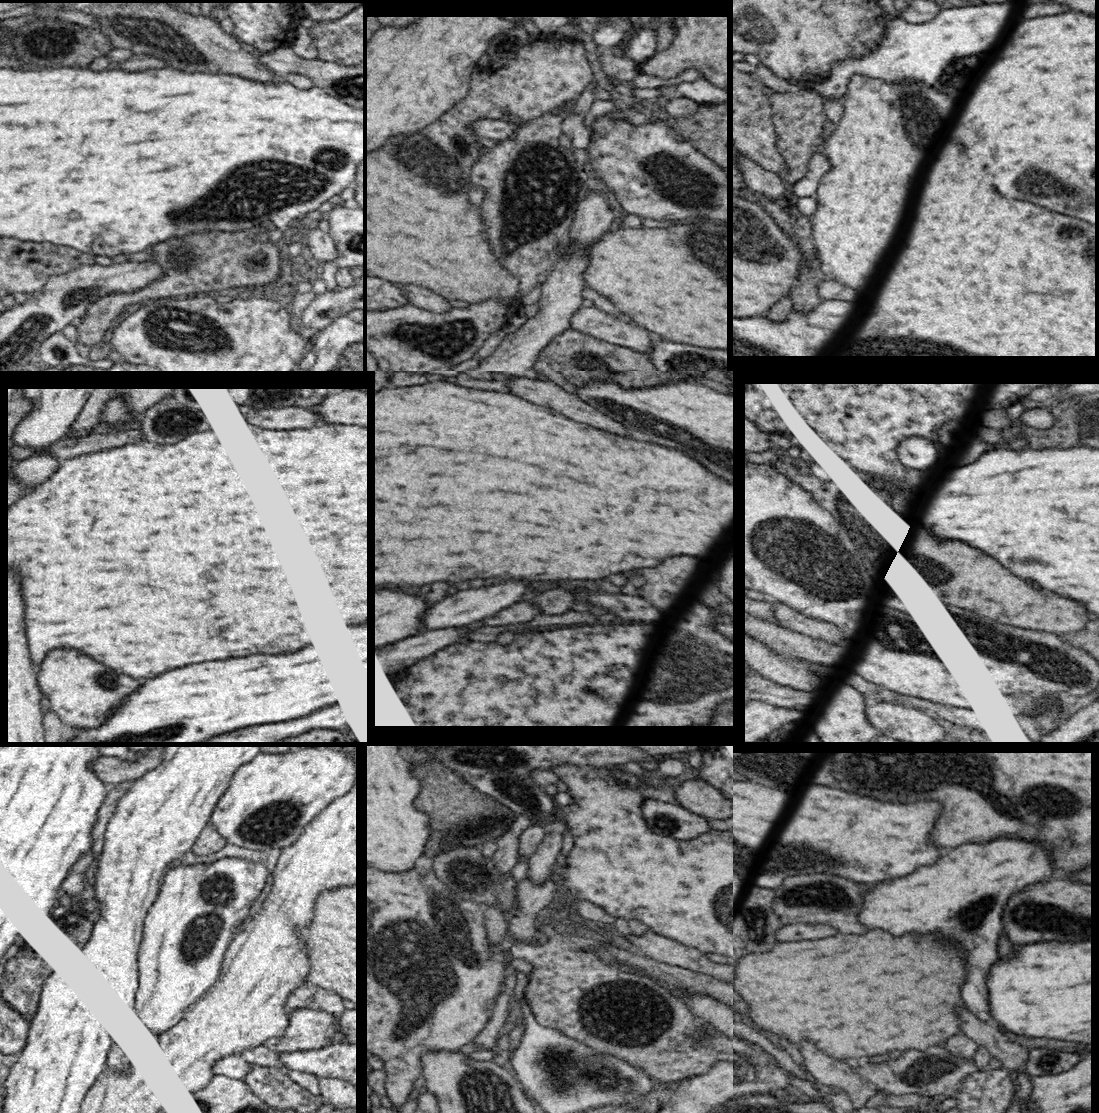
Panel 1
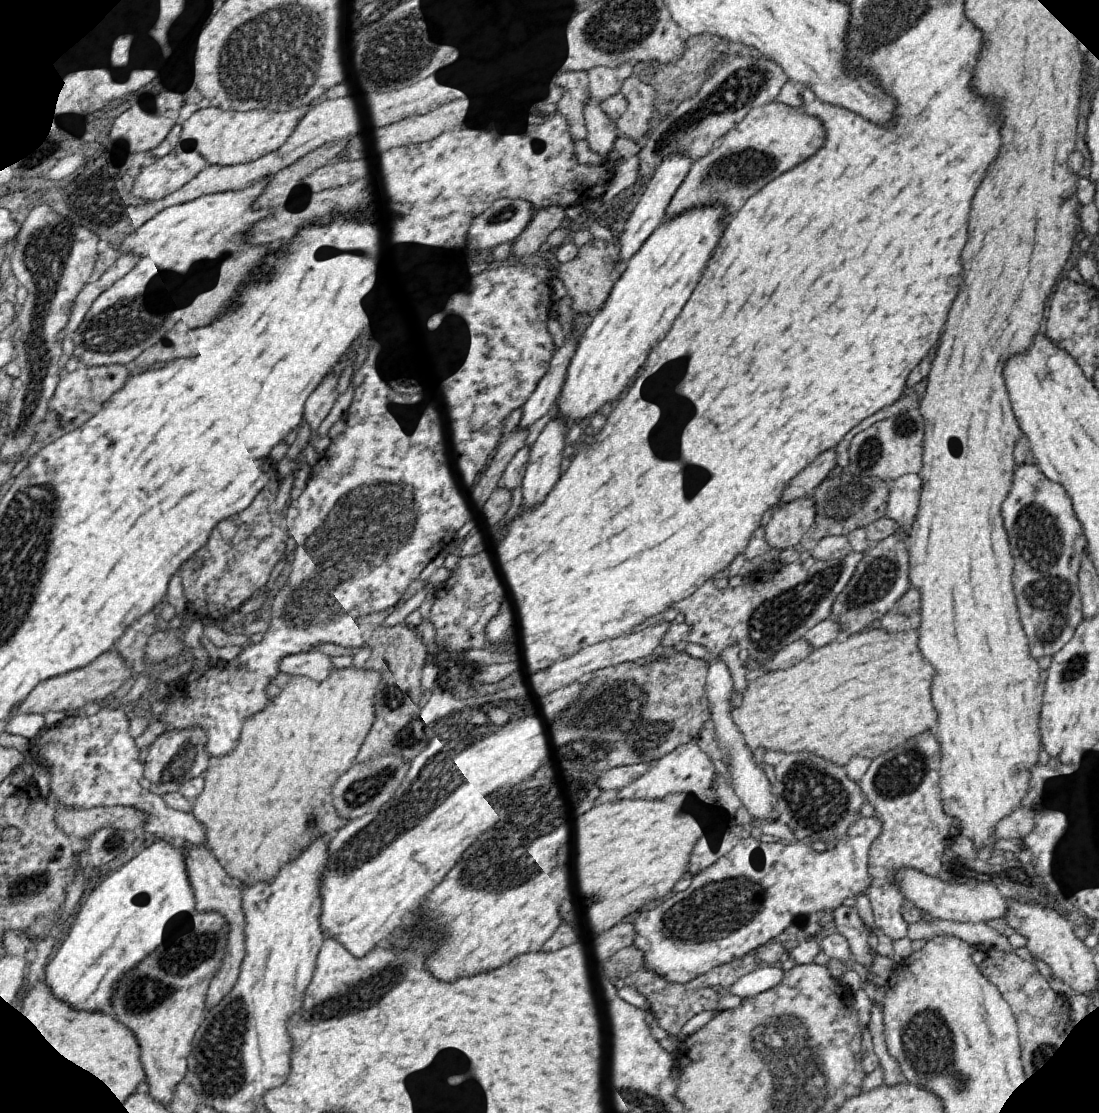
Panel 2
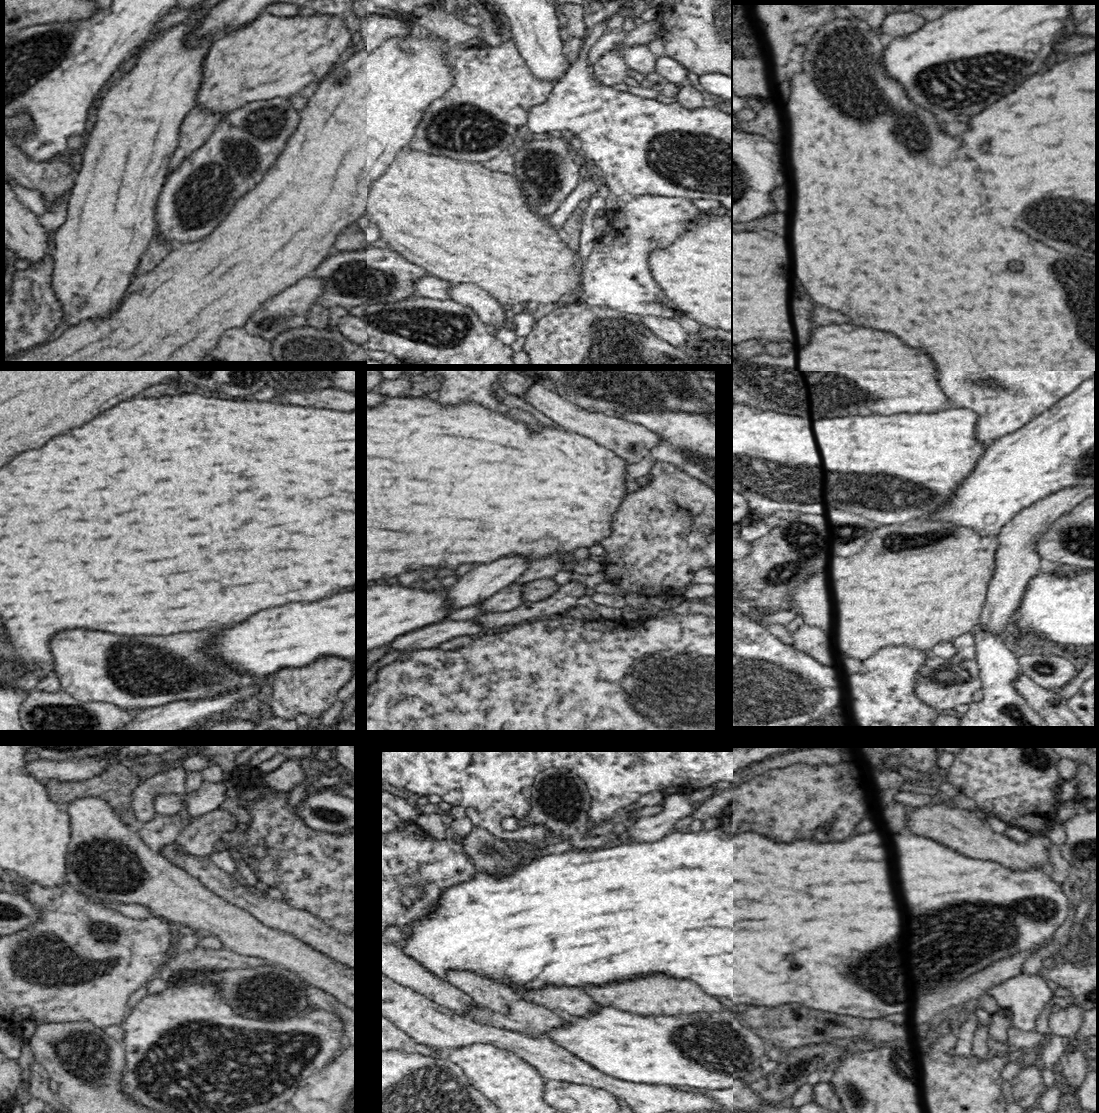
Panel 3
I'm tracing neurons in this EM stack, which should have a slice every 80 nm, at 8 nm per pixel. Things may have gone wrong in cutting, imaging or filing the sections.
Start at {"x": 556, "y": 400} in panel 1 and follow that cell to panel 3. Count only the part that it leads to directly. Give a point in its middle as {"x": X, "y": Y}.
{"x": 630, "y": 441}

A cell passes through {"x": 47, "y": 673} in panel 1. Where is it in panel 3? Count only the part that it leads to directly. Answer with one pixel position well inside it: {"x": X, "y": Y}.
{"x": 133, "y": 673}

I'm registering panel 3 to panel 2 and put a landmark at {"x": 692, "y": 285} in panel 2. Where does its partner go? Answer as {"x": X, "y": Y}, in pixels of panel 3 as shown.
{"x": 246, "y": 615}

